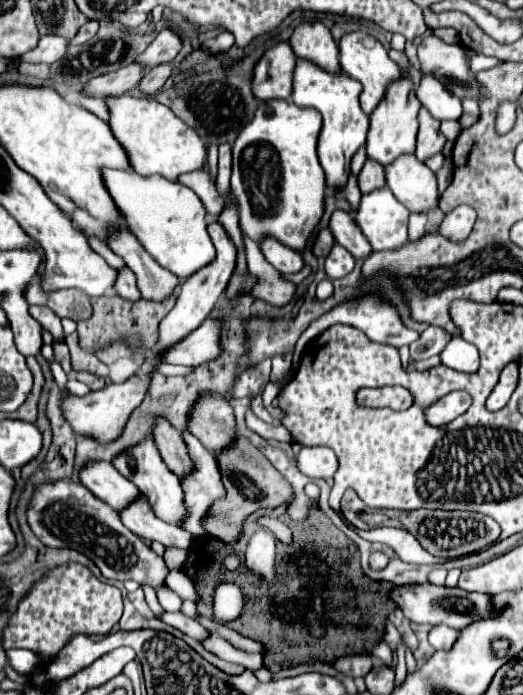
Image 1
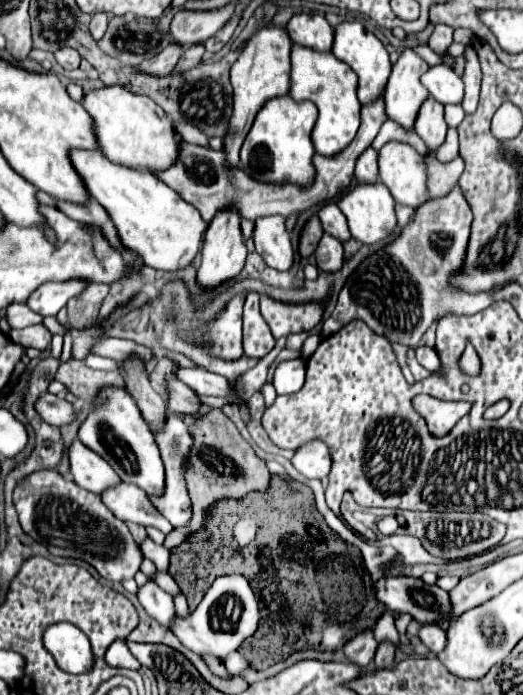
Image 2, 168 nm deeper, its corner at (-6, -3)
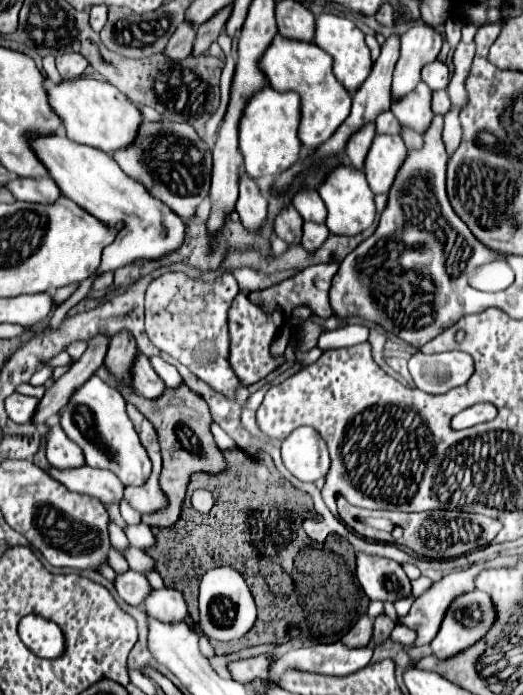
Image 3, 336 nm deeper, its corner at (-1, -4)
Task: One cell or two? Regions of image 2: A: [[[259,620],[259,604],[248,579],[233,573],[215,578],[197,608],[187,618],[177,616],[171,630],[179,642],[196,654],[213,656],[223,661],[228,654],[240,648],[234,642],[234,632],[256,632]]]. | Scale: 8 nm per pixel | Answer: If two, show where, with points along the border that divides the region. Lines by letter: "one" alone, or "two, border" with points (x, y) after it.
A: one

